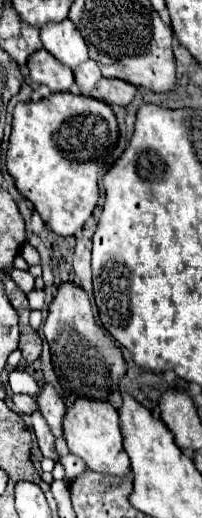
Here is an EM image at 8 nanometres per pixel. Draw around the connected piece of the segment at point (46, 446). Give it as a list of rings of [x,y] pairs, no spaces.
[[[35,412],[31,416],[31,424],[33,424],[33,430],[35,430],[35,436],[37,436],[37,442],[39,442],[39,448],[41,448],[43,456],[57,462],[59,454],[55,452],[55,436],[53,436],[51,428],[47,426],[45,418],[39,412]]]

